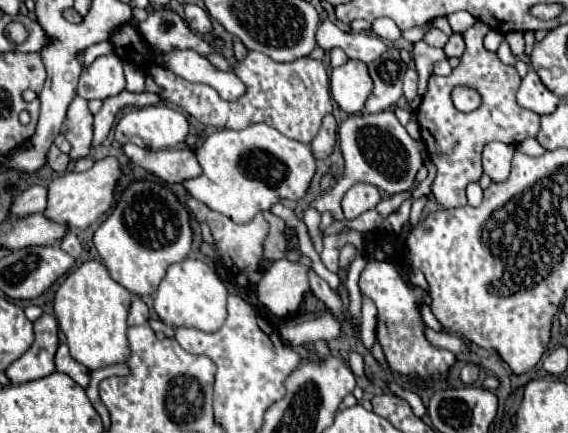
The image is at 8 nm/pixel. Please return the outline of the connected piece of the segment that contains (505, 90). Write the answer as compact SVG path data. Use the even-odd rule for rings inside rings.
M474 22L466 32L462 32L466 50L464 50L464 54L460 58L460 66L454 68L452 74L449 76L430 76L430 80L428 80L428 92L424 94L420 110L418 110L418 126L420 126L422 138L424 138L428 156L430 156L430 160L436 166L436 178L434 178L434 184L432 184L432 194L434 194L436 202L444 210L466 206L466 186L470 182L478 182L480 180L480 176L482 176L482 148L488 142L498 140L498 142L504 142L504 144L520 144L526 138L536 138L536 134L540 130L540 118L538 118L538 114L532 112L532 110L520 108L516 104L514 96L516 96L516 90L520 86L520 76L518 76L516 68L504 64L498 58L496 52L488 52L484 48L482 40L484 40L484 36L488 32L490 32L490 26L484 24L484 22ZM452 84L468 84L468 86L476 88L480 92L480 96L482 96L482 106L476 112L470 112L470 114L458 112L452 106L452 100L450 100Z

